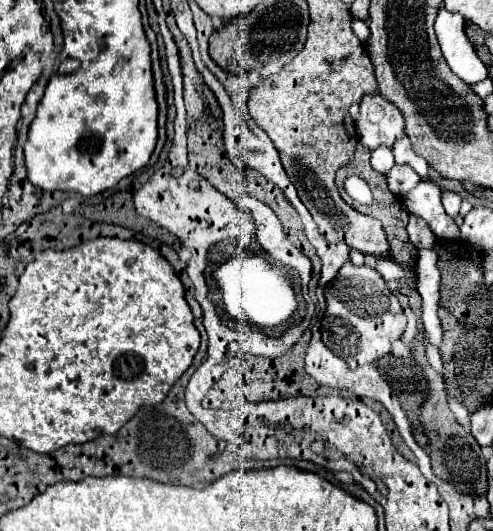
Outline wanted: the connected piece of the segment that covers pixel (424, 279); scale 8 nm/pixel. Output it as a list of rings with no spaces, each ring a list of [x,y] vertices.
[[[425,249],[419,253],[417,263],[417,293],[423,299],[423,325],[427,337],[437,347],[441,345],[441,323],[437,317],[439,309],[439,269],[437,269],[437,253],[433,249]]]

